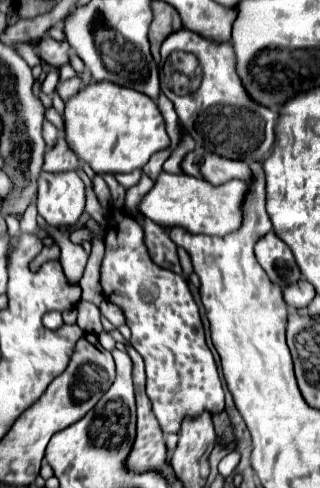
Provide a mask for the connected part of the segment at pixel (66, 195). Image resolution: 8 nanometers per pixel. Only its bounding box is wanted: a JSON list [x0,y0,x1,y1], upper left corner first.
[38,172,84,226]

